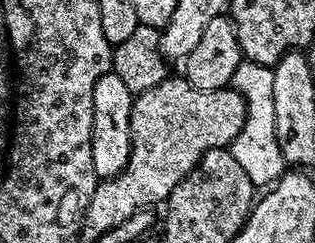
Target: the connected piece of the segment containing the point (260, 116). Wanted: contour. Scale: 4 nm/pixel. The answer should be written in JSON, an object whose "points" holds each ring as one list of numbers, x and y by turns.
{"points":[[244,59,243,63,237,66,230,87,243,96,247,113,245,126,241,126,241,134,233,138,229,150,233,158,237,158,237,163,245,169,245,174,249,174,249,182,253,182,256,186,274,185,275,181,283,175,285,165,281,146,277,144,277,129,273,112,273,71,268,65]]}

